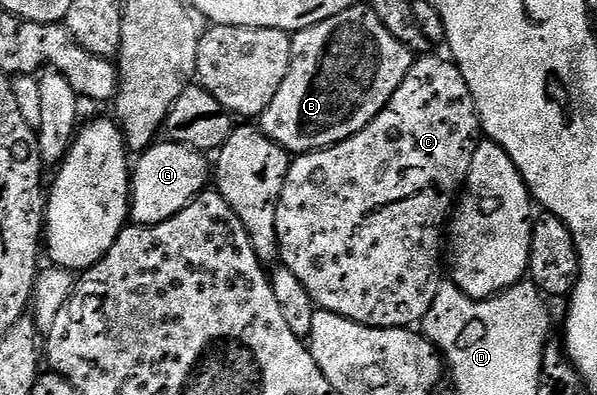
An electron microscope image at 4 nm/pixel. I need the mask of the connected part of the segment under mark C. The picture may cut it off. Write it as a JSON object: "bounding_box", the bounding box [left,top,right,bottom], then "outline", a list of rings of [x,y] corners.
{"bounding_box":[276,53,483,329],"outline":[[[426,53],[415,58],[400,89],[396,89],[386,108],[367,127],[360,129],[360,133],[322,151],[309,151],[306,155],[297,156],[291,162],[284,189],[280,193],[280,205],[276,209],[276,237],[281,266],[296,273],[297,279],[303,283],[304,289],[308,289],[308,293],[321,310],[343,315],[345,319],[351,319],[365,327],[410,329],[421,324],[428,309],[432,309],[432,301],[436,301],[436,293],[444,282],[444,232],[447,230],[456,196],[463,190],[465,181],[470,176],[472,157],[483,135],[476,101],[468,89],[468,81],[464,81],[458,66],[449,58],[437,59],[434,53]]]}

